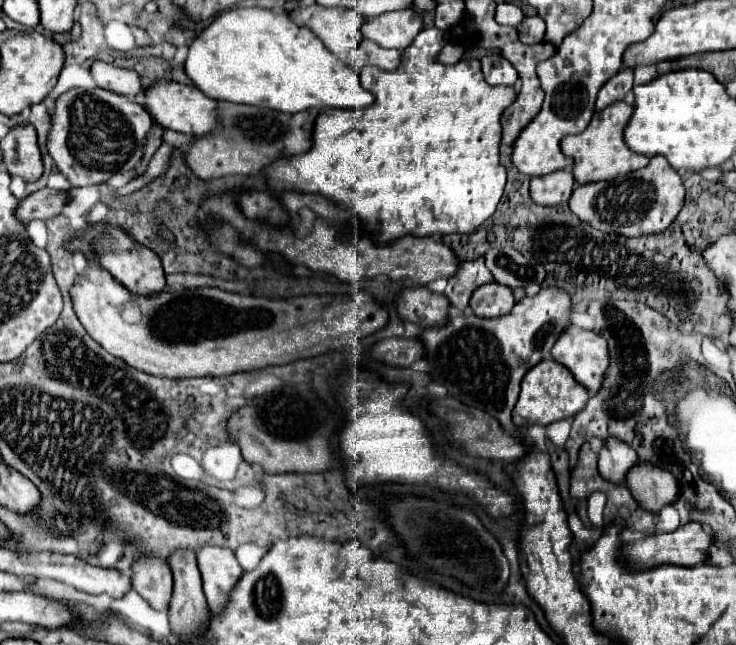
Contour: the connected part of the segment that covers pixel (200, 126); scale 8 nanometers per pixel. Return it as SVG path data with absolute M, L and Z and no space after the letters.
M174 81L156 83L156 87L144 93L144 107L154 115L154 121L158 121L164 129L172 129L172 131L186 133L192 137L210 135L218 125L218 115L216 115L218 103L214 99L208 99L194 85L182 85Z

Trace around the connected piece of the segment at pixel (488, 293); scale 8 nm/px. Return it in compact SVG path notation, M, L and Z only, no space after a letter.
M490 283L490 285L482 285L480 289L476 289L476 293L470 299L470 307L476 315L480 317L502 317L504 313L512 311L512 305L516 305L516 299L512 295L512 289L498 285L498 283Z

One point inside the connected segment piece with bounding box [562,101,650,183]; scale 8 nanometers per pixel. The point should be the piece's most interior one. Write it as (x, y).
(599, 153)

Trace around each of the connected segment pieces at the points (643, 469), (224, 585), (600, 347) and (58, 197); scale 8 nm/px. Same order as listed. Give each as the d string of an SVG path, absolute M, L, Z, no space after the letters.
M640 463L628 473L628 489L642 509L658 513L662 507L672 505L680 493L678 479L666 469Z
M204 545L204 549L200 549L196 557L198 569L202 573L202 587L208 607L212 611L220 611L228 601L230 589L238 583L244 571L236 561L234 553L226 547Z
M570 325L552 347L552 357L570 369L570 373L596 393L608 371L608 343L594 331Z
M40 189L20 201L16 215L22 223L28 223L32 219L50 219L50 217L60 215L68 201L70 201L70 197L64 191Z

